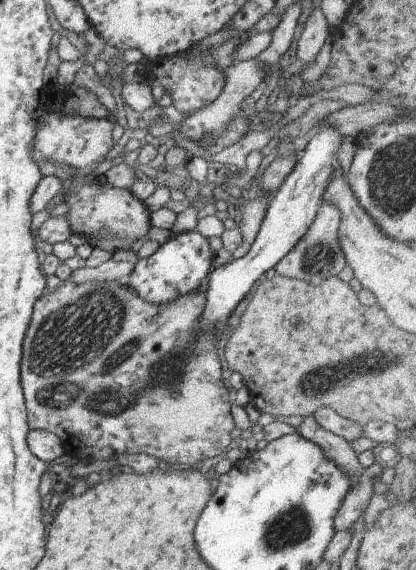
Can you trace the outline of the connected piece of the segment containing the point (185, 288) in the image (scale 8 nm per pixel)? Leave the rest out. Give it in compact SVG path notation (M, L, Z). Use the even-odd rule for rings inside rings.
M196 230L172 233L151 255L136 259L129 276L122 281L146 303L157 306L170 304L174 299L196 292L205 285L206 274L212 264L211 256L208 240Z

